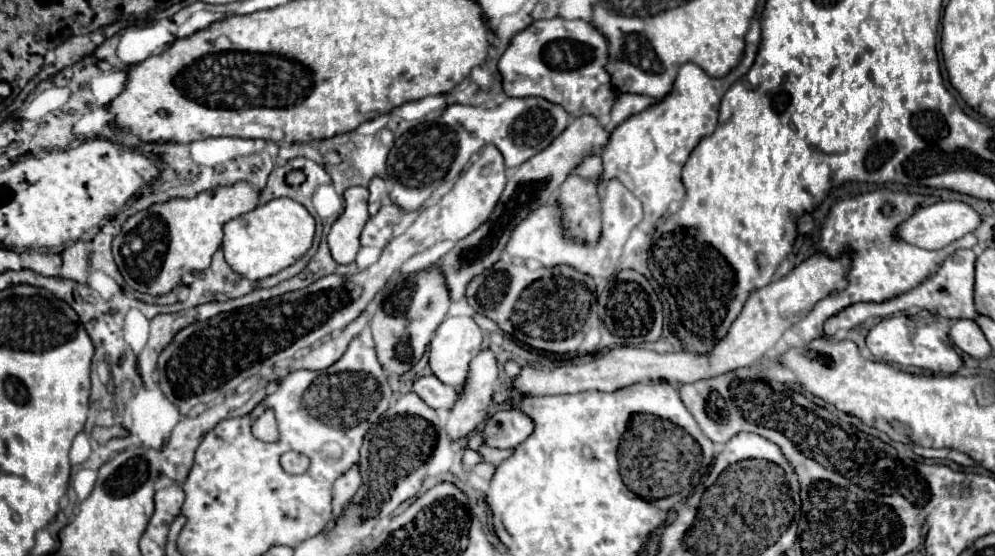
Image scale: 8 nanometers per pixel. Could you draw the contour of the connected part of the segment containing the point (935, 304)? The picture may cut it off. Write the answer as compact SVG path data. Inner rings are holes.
M958 249L952 253L940 267L940 271L912 289L910 293L904 293L902 297L884 301L880 305L874 303L874 317L888 317L900 311L906 311L910 307L920 307L920 309L930 309L936 311L940 317L946 319L958 319L958 317L978 317L976 307L974 307L974 265L976 265L976 253L972 249Z

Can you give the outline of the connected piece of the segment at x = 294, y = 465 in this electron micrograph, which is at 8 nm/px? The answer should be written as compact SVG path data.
M288 451L282 455L282 467L286 473L304 473L308 469L308 457L296 451Z

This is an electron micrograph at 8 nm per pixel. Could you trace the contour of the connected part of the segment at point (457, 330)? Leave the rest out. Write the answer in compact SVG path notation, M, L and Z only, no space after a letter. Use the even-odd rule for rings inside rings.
M446 317L430 341L430 369L442 383L462 387L470 361L482 351L482 339L482 329L474 323L472 317Z

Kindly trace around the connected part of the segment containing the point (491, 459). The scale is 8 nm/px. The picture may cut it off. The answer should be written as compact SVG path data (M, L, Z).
M482 445L482 447L478 449L478 453L484 457L484 461L488 461L488 463L492 463L492 465L500 465L504 459L508 459L508 457L514 453L514 449L494 449L494 447Z

